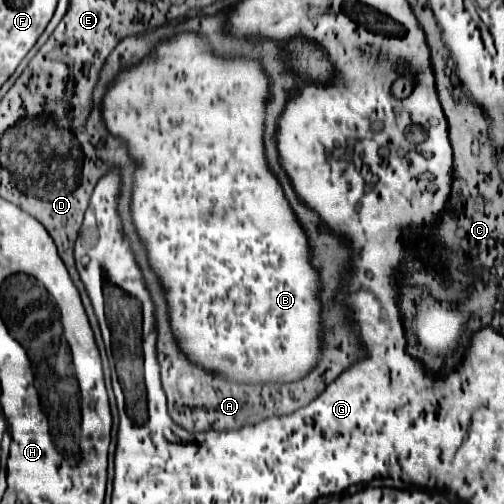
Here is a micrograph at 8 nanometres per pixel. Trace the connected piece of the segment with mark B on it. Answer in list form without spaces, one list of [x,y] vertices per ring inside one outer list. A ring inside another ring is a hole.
[[[179,34],[179,36],[173,36],[165,42],[159,42],[153,56],[143,60],[139,66],[135,66],[133,70],[129,70],[127,74],[121,72],[115,80],[115,84],[109,88],[107,96],[105,96],[105,104],[103,104],[103,118],[107,122],[107,128],[109,132],[117,134],[117,136],[123,136],[129,146],[131,146],[131,154],[139,160],[139,168],[137,168],[137,174],[135,174],[135,196],[132,196],[131,211],[133,213],[133,220],[136,230],[139,234],[141,241],[145,244],[146,248],[149,248],[149,256],[151,256],[151,264],[155,268],[155,272],[159,274],[163,286],[167,288],[167,298],[169,298],[169,304],[171,304],[171,328],[173,328],[173,334],[179,342],[179,348],[197,364],[205,366],[205,368],[213,368],[215,372],[219,374],[227,374],[227,378],[235,378],[237,382],[291,382],[291,380],[299,380],[303,378],[319,360],[319,328],[321,328],[321,306],[319,306],[319,300],[317,300],[317,276],[309,264],[309,256],[307,256],[307,242],[305,242],[305,236],[303,236],[303,230],[299,226],[299,222],[295,222],[295,216],[293,212],[289,210],[287,206],[287,200],[283,198],[283,192],[281,192],[281,186],[279,182],[273,178],[273,174],[269,172],[267,168],[267,162],[265,162],[265,156],[263,156],[263,114],[265,114],[265,104],[269,100],[269,88],[267,88],[267,78],[263,74],[263,68],[259,62],[249,62],[249,59],[244,57],[228,59],[223,58],[215,54],[208,44],[207,38],[201,36],[201,34]]]

